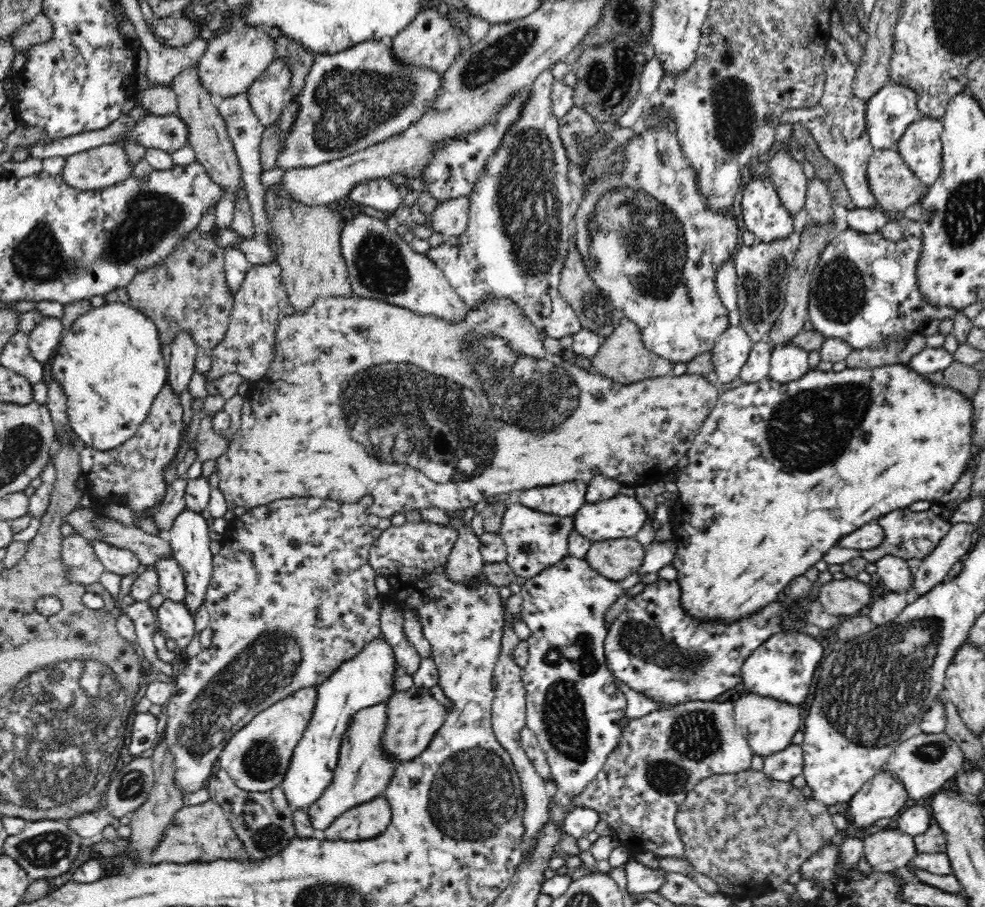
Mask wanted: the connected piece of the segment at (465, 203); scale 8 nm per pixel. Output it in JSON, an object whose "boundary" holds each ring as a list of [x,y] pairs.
{"boundary":[[[469,197],[453,198],[438,203],[431,213],[431,228],[444,238],[455,237],[466,230],[469,221]]]}

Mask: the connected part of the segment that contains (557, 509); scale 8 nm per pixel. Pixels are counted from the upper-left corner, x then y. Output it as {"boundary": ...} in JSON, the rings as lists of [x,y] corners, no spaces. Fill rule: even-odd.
{"boundary":[[[564,482],[560,486],[544,486],[534,490],[521,491],[515,499],[529,509],[544,514],[553,514],[566,518],[573,517],[584,504],[586,484],[584,482]]]}

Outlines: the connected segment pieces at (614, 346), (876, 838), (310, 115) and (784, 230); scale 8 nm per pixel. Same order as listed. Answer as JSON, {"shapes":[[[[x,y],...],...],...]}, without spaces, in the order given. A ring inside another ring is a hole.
{"shapes":[[[[627,318],[609,334],[597,353],[590,358],[594,368],[600,375],[604,375],[622,385],[629,385],[647,378],[656,378],[663,374],[671,374],[674,362],[654,354],[643,343],[640,329]]],[[[891,825],[863,838],[866,860],[872,870],[891,875],[897,868],[906,867],[919,853],[913,836]]],[[[372,40],[360,42],[360,44],[341,51],[339,54],[322,55],[314,53],[314,51],[311,51],[311,54],[313,54],[314,58],[313,66],[311,67],[309,74],[306,76],[304,89],[300,92],[299,96],[300,103],[302,103],[300,118],[297,120],[298,124],[295,126],[294,132],[292,132],[290,137],[287,138],[287,147],[277,156],[274,168],[279,168],[285,171],[286,169],[300,168],[300,166],[313,167],[322,164],[323,162],[330,162],[350,156],[351,154],[360,152],[369,146],[379,145],[382,141],[389,139],[392,135],[403,133],[404,130],[409,129],[410,126],[420,122],[428,112],[434,112],[434,110],[436,110],[434,109],[434,104],[436,104],[436,100],[438,100],[437,96],[442,90],[442,86],[444,86],[444,74],[446,73],[437,72],[436,70],[424,67],[424,65],[406,65],[404,62],[400,62],[400,59],[394,57],[392,46],[384,46],[384,43],[381,41]]],[[[768,176],[753,178],[742,192],[742,218],[757,242],[793,238],[795,217],[782,204]]]]}

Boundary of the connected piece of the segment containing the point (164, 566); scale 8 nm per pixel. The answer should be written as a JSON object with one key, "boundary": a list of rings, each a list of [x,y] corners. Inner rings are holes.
{"boundary":[[[162,560],[156,566],[160,578],[159,593],[165,599],[172,600],[176,603],[185,603],[188,598],[188,589],[186,589],[186,580],[181,567],[172,560]]]}

